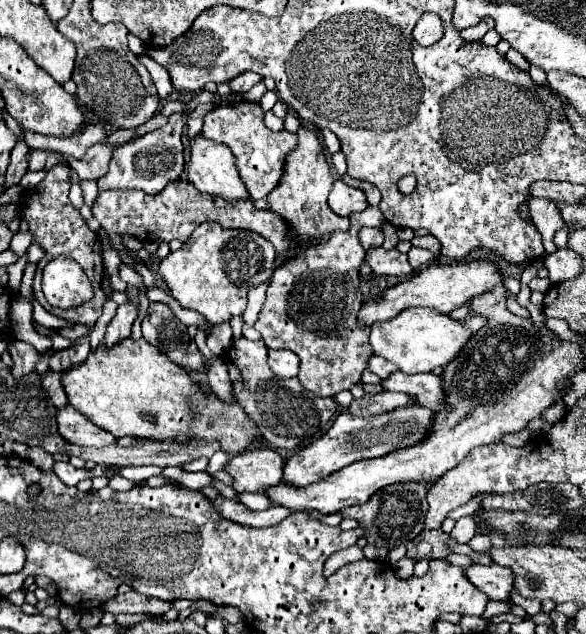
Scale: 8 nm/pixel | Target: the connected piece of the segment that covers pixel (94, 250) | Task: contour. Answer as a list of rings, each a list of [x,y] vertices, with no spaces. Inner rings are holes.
[[[56,164],[48,170],[48,176],[34,188],[34,190],[28,190],[22,194],[22,204],[24,204],[24,220],[30,224],[30,232],[36,236],[34,242],[38,242],[44,250],[46,250],[46,256],[38,262],[38,270],[36,270],[36,276],[34,276],[34,294],[36,294],[36,300],[44,306],[46,312],[50,314],[56,314],[58,318],[66,320],[68,324],[88,324],[92,326],[100,314],[102,314],[102,306],[104,302],[108,300],[108,296],[102,292],[102,278],[104,278],[104,268],[102,268],[102,244],[100,244],[100,238],[96,236],[96,232],[92,232],[86,222],[82,220],[80,216],[80,210],[72,206],[70,198],[68,198],[68,192],[70,192],[70,168],[66,164]],[[56,256],[70,256],[74,258],[86,272],[86,276],[90,278],[92,282],[92,288],[94,288],[94,298],[90,302],[84,302],[76,308],[70,308],[70,310],[56,310],[52,308],[42,290],[40,290],[40,278],[42,278],[42,270],[48,262],[52,262]]]

